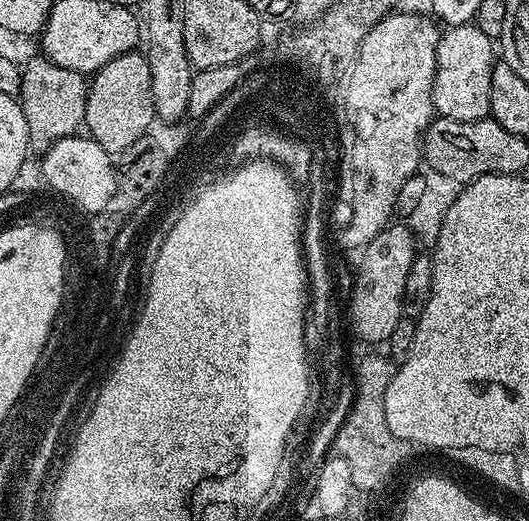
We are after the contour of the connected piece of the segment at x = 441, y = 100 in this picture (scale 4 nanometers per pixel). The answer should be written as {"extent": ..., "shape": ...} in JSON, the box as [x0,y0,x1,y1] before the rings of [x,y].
{"extent":[432,24,494,122],"shape":[[[474,24],[453,26],[441,33],[436,49],[436,76],[432,79],[432,105],[439,117],[459,122],[477,122],[479,118],[489,117],[490,80],[494,65],[492,48],[494,52],[493,39],[488,38],[486,32],[482,32]]]}

